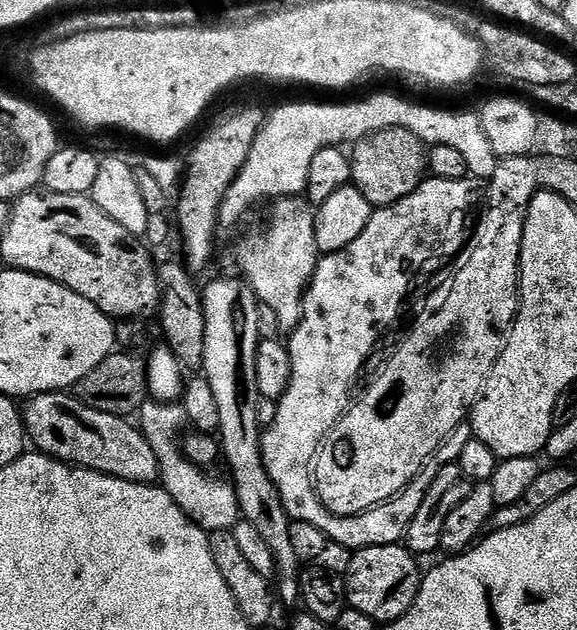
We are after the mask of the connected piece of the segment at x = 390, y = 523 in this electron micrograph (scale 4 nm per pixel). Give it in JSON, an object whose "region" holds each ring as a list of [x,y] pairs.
{"region":[[[427,176],[411,195],[397,200],[391,206],[378,207],[372,213],[369,224],[365,224],[365,232],[361,232],[357,240],[353,240],[337,252],[320,257],[319,266],[303,296],[303,309],[299,312],[299,322],[286,343],[291,357],[291,379],[289,388],[279,397],[273,424],[269,424],[262,431],[263,463],[291,521],[313,524],[313,528],[321,528],[325,536],[337,540],[337,544],[349,548],[352,552],[378,546],[400,545],[407,537],[407,529],[409,523],[413,521],[413,515],[421,509],[425,492],[429,492],[429,484],[433,484],[433,476],[437,476],[437,472],[443,466],[456,465],[461,452],[465,449],[465,444],[469,444],[469,440],[473,437],[470,425],[458,426],[443,441],[441,448],[433,452],[433,456],[421,468],[421,472],[417,472],[415,479],[397,497],[374,506],[372,510],[342,518],[329,512],[329,508],[325,508],[319,502],[313,473],[315,455],[319,453],[319,447],[327,438],[327,433],[339,423],[339,419],[352,405],[351,389],[354,388],[367,357],[374,352],[379,337],[398,320],[399,309],[402,308],[403,301],[406,300],[411,285],[418,280],[419,274],[433,273],[435,266],[442,264],[443,254],[452,256],[462,254],[473,230],[473,215],[481,202],[481,186],[480,190],[479,186],[480,183],[470,176],[461,180],[441,180]]]}

